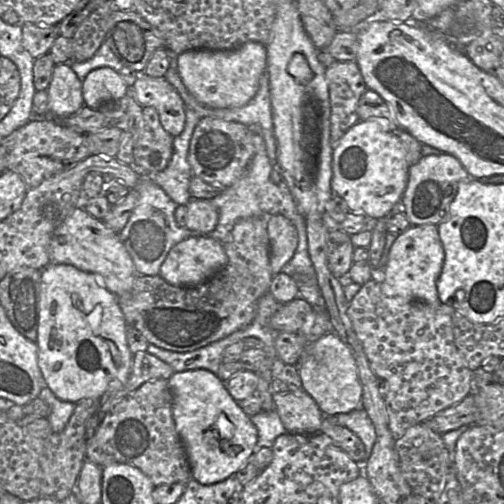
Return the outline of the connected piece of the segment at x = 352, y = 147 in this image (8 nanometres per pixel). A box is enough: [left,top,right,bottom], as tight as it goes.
[331,120,409,219]

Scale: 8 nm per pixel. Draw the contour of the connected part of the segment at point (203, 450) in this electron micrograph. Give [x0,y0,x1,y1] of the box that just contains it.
[168,369,258,485]

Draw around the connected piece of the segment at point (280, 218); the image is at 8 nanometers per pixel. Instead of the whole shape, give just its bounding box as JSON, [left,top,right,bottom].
[267,214,298,275]

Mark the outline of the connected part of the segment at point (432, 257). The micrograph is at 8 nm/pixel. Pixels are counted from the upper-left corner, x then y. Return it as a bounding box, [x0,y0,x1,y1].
[382,224,445,305]

